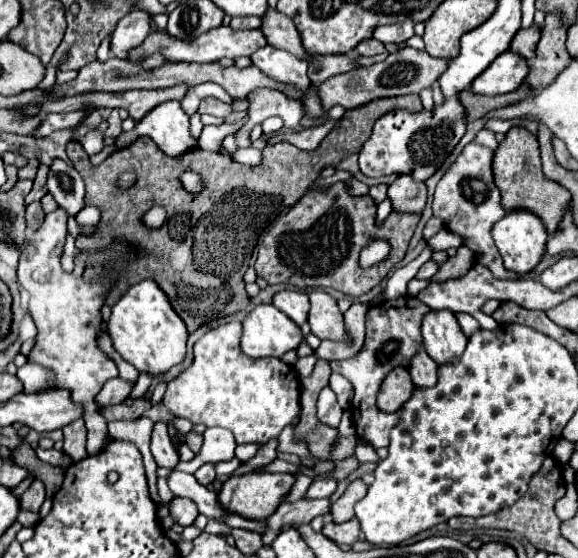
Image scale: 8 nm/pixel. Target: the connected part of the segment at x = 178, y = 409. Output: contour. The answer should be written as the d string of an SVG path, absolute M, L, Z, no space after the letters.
M225 323L225 325L217 327L217 329L207 331L207 333L195 343L195 347L193 347L193 355L195 355L195 357L193 357L191 367L185 369L183 373L179 373L179 375L167 385L167 391L165 391L165 397L163 397L161 403L163 403L163 405L165 405L175 417L185 417L185 419L189 419L191 423L203 423L205 427L217 427L217 425L219 425L219 427L229 429L229 431L235 435L237 445L245 445L245 443L265 445L269 439L279 437L279 433L281 433L287 425L297 427L297 423L299 423L299 415L301 415L301 401L299 401L299 397L301 397L301 381L299 381L299 375L297 375L295 367L283 363L281 359L251 359L251 357L243 355L241 349L239 349L239 331L241 331L241 323Z

